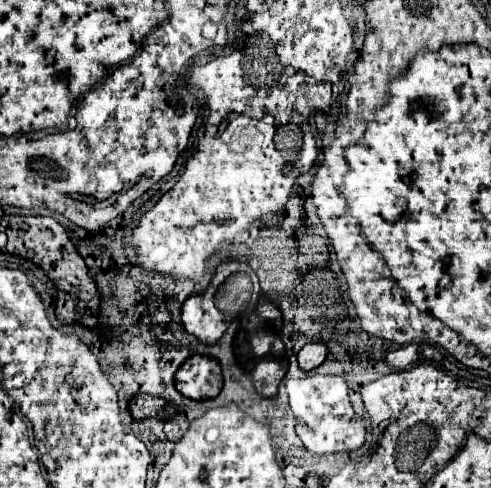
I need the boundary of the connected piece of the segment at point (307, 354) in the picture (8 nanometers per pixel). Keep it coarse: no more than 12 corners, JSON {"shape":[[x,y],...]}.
{"shape":[[320,341],[308,343],[298,353],[304,371],[324,363],[328,347]]}

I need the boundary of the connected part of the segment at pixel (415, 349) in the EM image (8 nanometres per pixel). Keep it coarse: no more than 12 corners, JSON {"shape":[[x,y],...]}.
{"shape":[[406,345],[386,355],[386,363],[408,369],[420,361],[420,345]]}

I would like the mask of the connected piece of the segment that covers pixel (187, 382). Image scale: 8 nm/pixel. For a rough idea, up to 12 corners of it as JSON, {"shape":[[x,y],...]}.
{"shape":[[192,355],[176,371],[188,399],[212,399],[222,389],[220,363]]}

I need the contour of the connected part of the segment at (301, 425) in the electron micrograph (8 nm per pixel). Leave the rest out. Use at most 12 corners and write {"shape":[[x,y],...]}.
{"shape":[[338,375],[286,381],[296,433],[312,453],[364,445]]}

